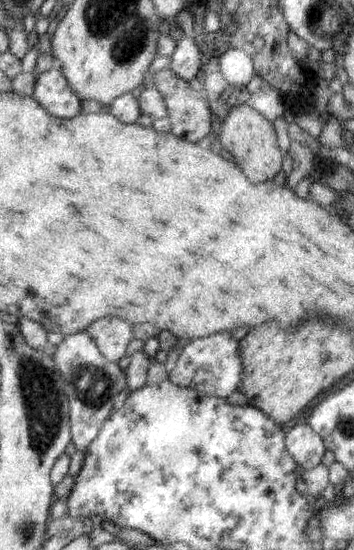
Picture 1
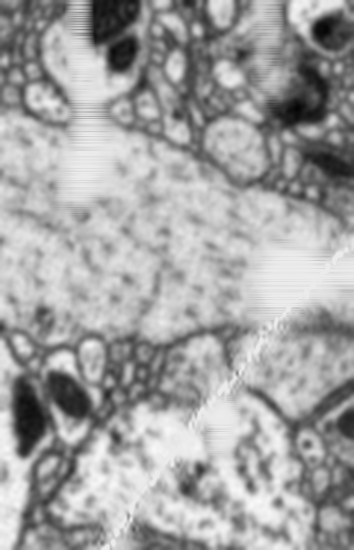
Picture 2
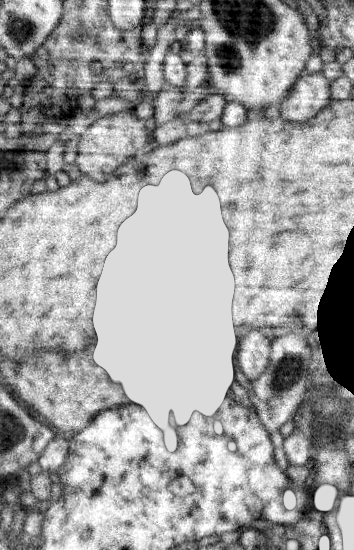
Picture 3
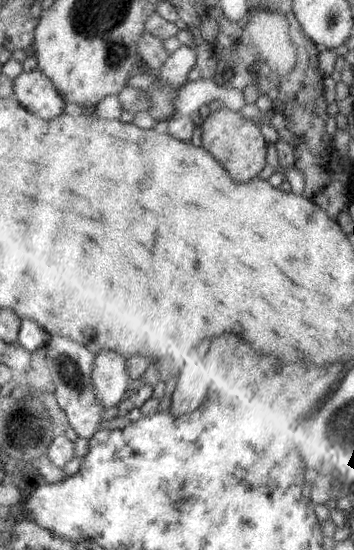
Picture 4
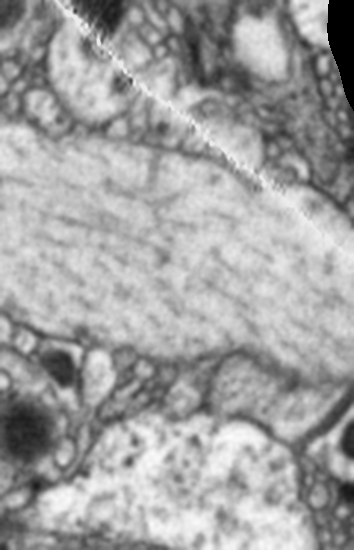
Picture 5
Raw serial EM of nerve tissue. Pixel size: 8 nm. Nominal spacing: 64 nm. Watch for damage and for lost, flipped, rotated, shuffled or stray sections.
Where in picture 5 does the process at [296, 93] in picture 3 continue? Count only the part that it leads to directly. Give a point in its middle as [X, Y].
[41, 107]

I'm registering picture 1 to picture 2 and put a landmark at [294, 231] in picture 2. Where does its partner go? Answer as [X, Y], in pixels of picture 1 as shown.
[301, 233]

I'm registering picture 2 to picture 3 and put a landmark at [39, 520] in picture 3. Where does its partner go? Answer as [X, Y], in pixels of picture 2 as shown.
[320, 516]

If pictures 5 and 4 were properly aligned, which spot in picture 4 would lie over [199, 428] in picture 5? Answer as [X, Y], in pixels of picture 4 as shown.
[201, 429]

